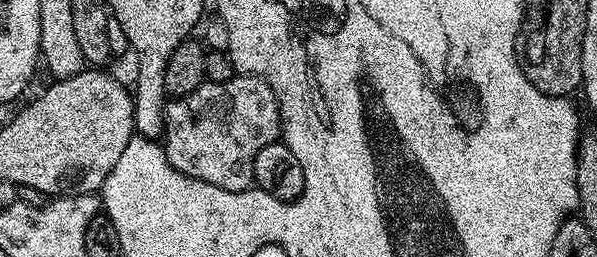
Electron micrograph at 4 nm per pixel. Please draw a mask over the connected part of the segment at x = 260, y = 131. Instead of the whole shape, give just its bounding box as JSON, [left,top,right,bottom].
[165,73,281,191]

